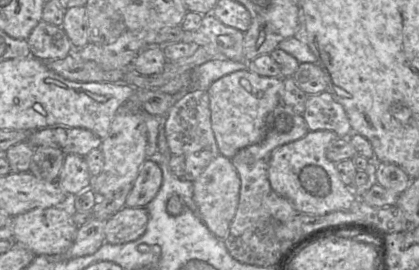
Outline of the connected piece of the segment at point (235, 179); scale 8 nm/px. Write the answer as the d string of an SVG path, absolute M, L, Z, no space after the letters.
M222 154L214 158L193 181L193 199L196 212L207 228L218 238L225 240L239 201L240 178L231 160Z

